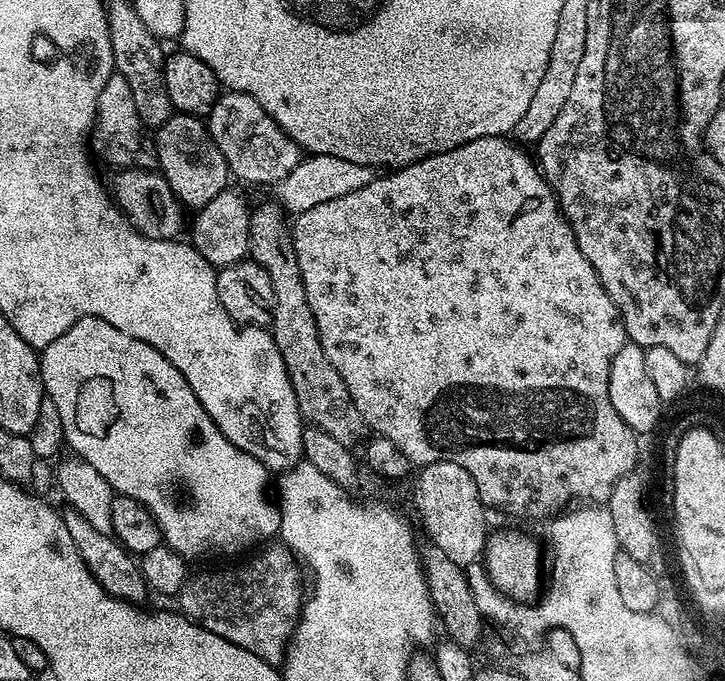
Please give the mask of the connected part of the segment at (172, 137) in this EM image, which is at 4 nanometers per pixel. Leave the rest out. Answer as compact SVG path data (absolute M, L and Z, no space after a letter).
M176 112L168 121L155 129L156 160L158 171L170 182L170 190L184 205L185 209L198 210L214 198L223 188L229 187L230 173L226 158L222 158L222 150L212 141L207 123L199 116L188 116L184 112Z

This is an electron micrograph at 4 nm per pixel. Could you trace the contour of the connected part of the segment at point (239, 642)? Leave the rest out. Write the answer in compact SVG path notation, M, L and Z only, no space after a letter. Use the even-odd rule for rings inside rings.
M272 542L260 550L257 556L250 557L245 564L236 564L233 568L216 568L213 572L200 572L197 576L196 573L189 575L180 591L178 608L189 620L218 634L218 638L226 638L226 642L234 642L234 646L242 646L242 650L258 654L262 662L279 665L292 640L292 631L300 620L300 610L306 599L306 580L300 577L301 565L283 543Z

